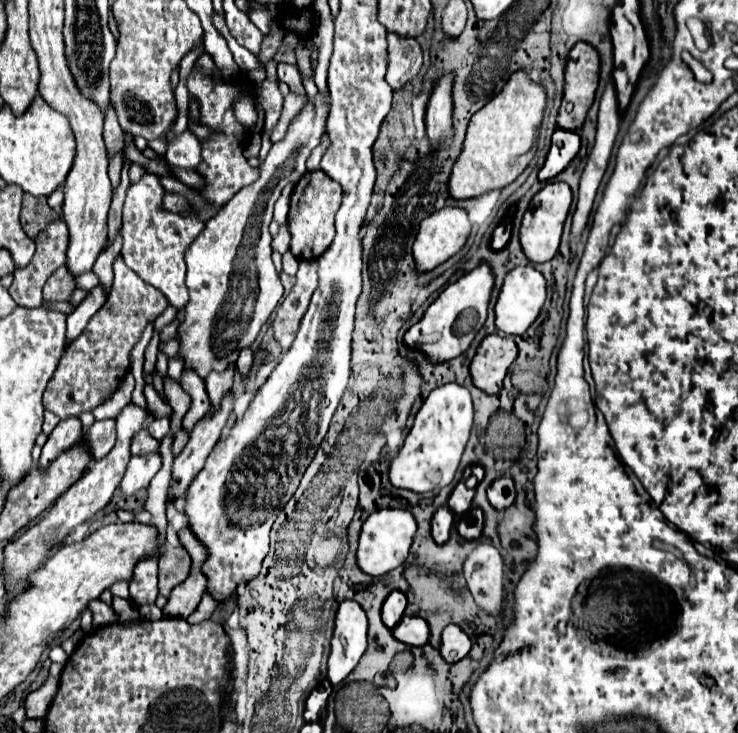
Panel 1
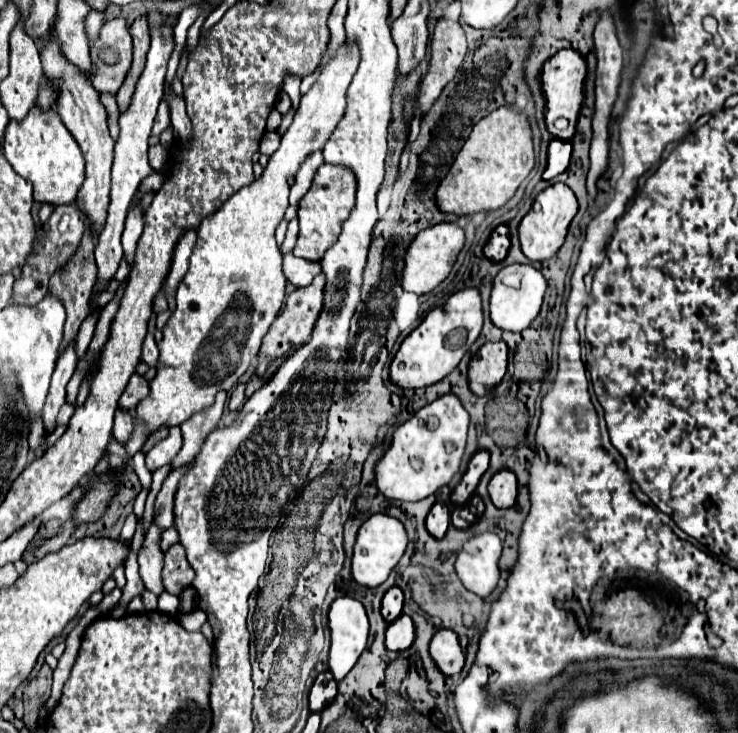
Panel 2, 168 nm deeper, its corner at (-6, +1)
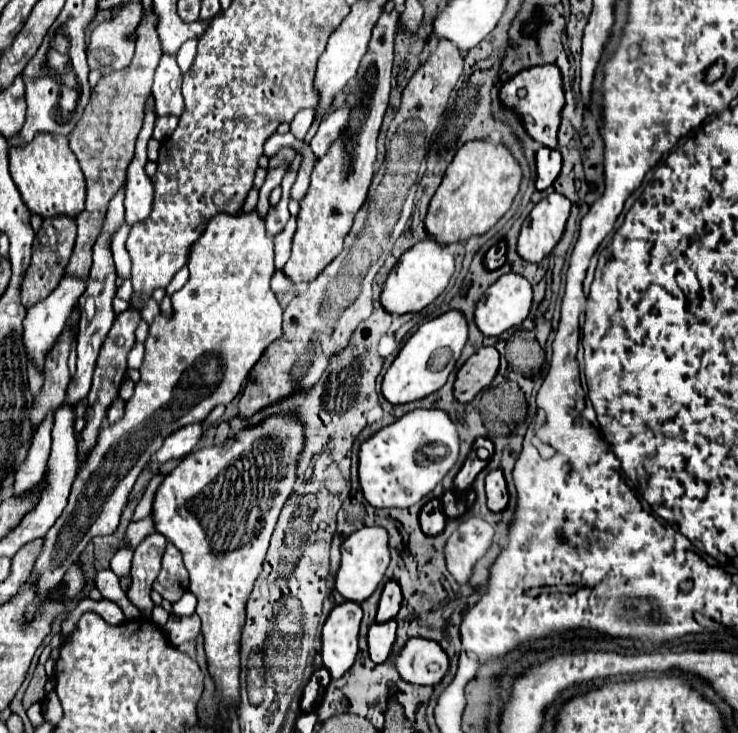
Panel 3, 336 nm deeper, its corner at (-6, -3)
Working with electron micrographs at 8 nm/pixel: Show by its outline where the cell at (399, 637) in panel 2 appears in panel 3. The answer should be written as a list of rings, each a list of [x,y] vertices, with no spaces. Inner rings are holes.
[[[385,621],[385,623],[373,623],[367,631],[367,643],[369,643],[369,657],[373,663],[385,663],[391,655],[391,647],[395,641],[395,629],[397,623]]]

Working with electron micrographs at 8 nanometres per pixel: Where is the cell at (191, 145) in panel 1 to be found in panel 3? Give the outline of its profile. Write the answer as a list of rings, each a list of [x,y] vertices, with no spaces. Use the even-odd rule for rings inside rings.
[[[163,55],[153,83],[155,95],[155,111],[161,115],[181,115],[183,113],[183,97],[181,97],[181,71],[173,55]]]

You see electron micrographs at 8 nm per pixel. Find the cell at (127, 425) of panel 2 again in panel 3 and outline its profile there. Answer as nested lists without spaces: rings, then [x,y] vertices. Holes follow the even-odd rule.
[[[117,397],[117,399],[111,403],[109,411],[107,411],[107,419],[109,419],[109,423],[119,421],[119,419],[123,417],[123,409],[125,409],[125,401],[123,401],[121,397]]]

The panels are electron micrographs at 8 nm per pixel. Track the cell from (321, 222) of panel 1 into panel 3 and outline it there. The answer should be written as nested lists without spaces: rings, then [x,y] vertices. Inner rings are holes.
[[[391,11],[391,13],[383,13],[381,19],[377,21],[375,29],[373,29],[373,37],[369,43],[369,49],[361,61],[359,73],[357,73],[357,85],[353,91],[355,101],[351,101],[351,115],[349,115],[349,123],[345,125],[345,131],[341,135],[341,139],[337,139],[337,143],[333,143],[333,147],[329,147],[329,151],[317,159],[315,169],[311,173],[311,185],[305,193],[305,197],[301,199],[301,211],[297,215],[297,231],[293,237],[293,253],[287,261],[287,265],[283,267],[283,273],[289,281],[293,283],[307,283],[313,281],[343,249],[343,239],[349,233],[351,225],[353,225],[353,217],[355,213],[361,209],[361,205],[367,199],[367,191],[371,185],[371,177],[373,177],[373,163],[375,163],[375,143],[377,143],[377,133],[387,109],[387,101],[389,101],[389,91],[391,91],[391,67],[393,67],[393,37],[399,25],[399,13]]]

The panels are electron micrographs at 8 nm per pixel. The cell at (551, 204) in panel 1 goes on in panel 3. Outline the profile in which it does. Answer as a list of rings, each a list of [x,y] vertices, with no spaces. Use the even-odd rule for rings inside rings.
[[[551,193],[541,199],[521,225],[517,253],[529,263],[539,263],[557,245],[563,235],[571,201],[565,195]]]

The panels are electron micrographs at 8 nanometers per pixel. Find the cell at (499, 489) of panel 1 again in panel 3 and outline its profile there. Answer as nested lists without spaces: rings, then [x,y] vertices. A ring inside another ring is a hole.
[[[495,469],[485,477],[485,493],[487,493],[487,507],[491,511],[499,513],[507,507],[509,495],[507,495],[507,485],[501,469]]]

